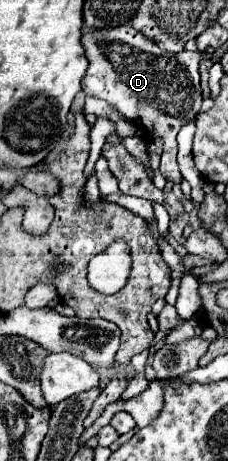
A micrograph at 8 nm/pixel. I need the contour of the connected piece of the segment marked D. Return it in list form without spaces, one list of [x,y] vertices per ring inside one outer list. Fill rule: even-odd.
[[[131,25],[101,31],[85,31],[81,43],[89,59],[89,69],[83,77],[83,91],[87,95],[105,99],[133,125],[143,127],[147,139],[163,139],[159,171],[167,181],[181,183],[183,175],[179,173],[177,165],[175,137],[185,123],[197,117],[203,101],[199,85],[201,51],[163,51],[155,45],[155,41],[149,41],[149,37],[137,33]],[[163,71],[167,73],[163,75]]]

